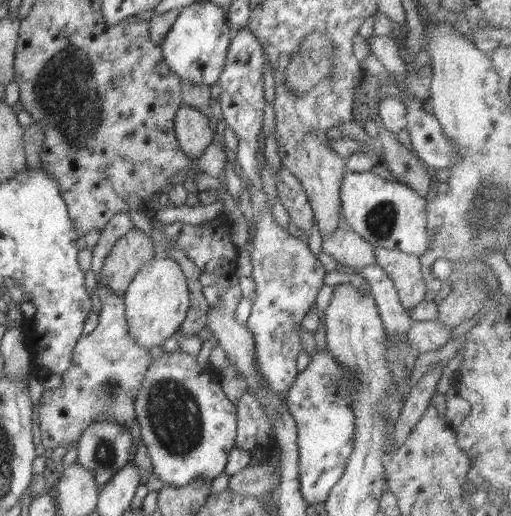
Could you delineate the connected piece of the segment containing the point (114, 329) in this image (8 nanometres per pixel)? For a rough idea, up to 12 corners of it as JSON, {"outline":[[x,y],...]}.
{"outline":[[114,214],[92,251],[98,326],[35,415],[40,447],[76,445],[96,422],[128,430],[153,358],[101,281],[132,230]]}

